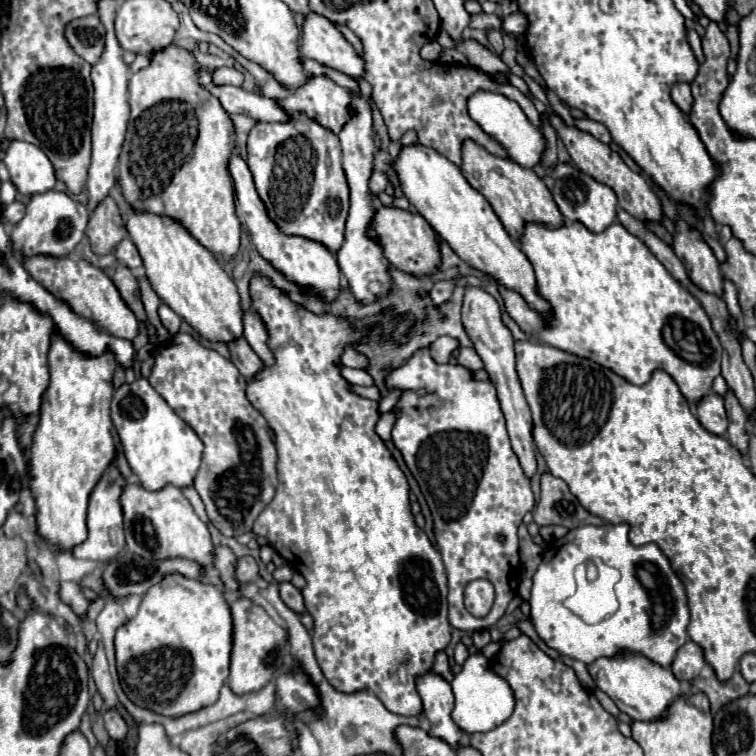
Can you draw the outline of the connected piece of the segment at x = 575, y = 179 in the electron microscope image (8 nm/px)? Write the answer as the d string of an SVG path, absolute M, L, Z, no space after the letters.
M574 172L566 178L558 178L552 188L552 196L554 196L554 202L566 220L582 222L590 232L600 232L616 220L616 194L614 194L614 190L608 188L606 184L596 182L592 176L588 176L584 172Z

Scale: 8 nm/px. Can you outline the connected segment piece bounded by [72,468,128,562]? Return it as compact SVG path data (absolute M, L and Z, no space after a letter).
M118 468L108 470L100 482L96 484L96 488L90 494L90 504L88 504L88 538L84 544L76 546L72 550L72 554L76 558L90 558L96 562L108 562L112 558L116 558L122 548L126 546L124 540L124 524L122 524L122 502L120 496L126 488L126 478L120 474Z

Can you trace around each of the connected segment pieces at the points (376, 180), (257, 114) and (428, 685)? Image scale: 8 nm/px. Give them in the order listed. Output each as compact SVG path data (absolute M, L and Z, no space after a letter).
M374 172L372 178L370 178L370 192L374 196L378 196L380 192L386 190L388 184L390 184L390 180L388 180L388 174L386 172Z
M206 66L198 68L198 84L206 88L212 96L216 96L226 112L240 112L240 114L246 114L262 122L288 120L288 114L282 108L278 108L272 98L254 94L254 92L246 92L242 88L228 86L228 84L218 86L212 82L212 74L214 74L212 68L206 68Z
M428 672L418 678L418 694L424 702L424 716L430 720L430 736L436 736L444 742L448 742L454 750L458 750L462 744L462 730L452 722L452 688L450 684L434 674Z

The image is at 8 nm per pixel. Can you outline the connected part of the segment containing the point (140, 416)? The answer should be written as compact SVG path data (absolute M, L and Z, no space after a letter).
M146 378L122 384L114 392L110 418L120 436L126 460L146 490L158 492L168 484L176 488L190 488L194 484L196 472L202 464L204 446L196 432L174 414Z

